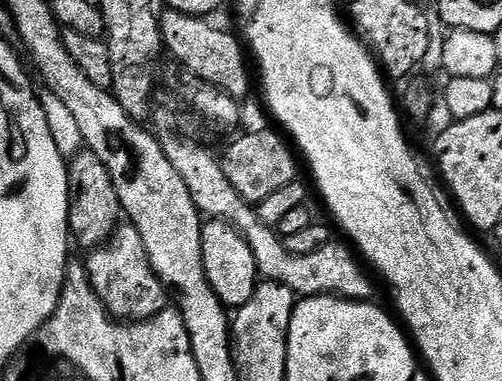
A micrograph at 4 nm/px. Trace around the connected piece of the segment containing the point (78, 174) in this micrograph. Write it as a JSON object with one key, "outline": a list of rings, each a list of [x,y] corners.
{"outline":[[[82,150],[67,161],[68,166],[68,231],[74,234],[74,240],[91,250],[106,243],[122,220],[122,209],[118,190],[114,190],[114,182],[102,166],[102,158],[98,154]]]}

